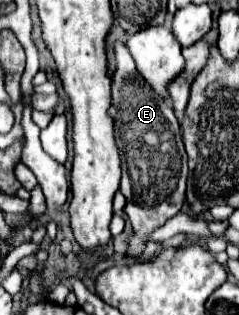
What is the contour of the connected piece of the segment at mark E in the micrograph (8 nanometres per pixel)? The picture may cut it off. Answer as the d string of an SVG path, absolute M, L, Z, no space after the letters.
M116 43L116 73L112 83L112 109L116 143L122 149L122 183L120 191L126 197L124 213L134 227L128 253L132 257L144 251L146 235L156 227L164 225L174 217L184 203L188 157L184 151L180 123L172 107L146 85L142 75L136 71L134 59L128 55L124 43Z

